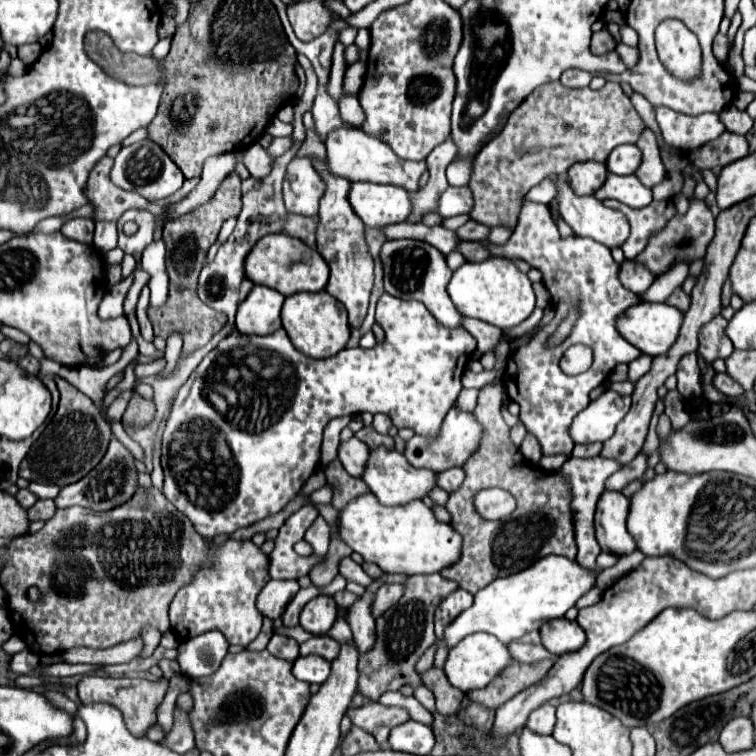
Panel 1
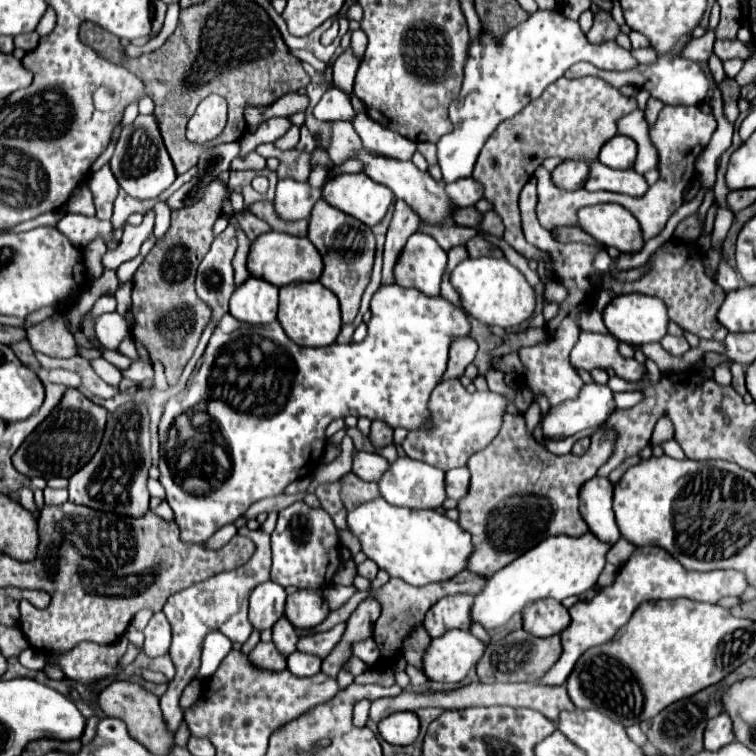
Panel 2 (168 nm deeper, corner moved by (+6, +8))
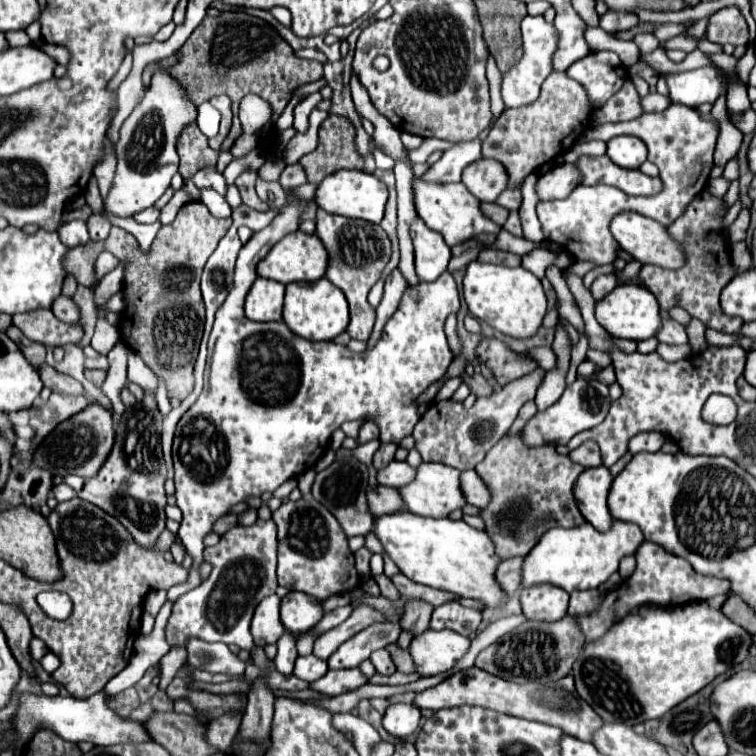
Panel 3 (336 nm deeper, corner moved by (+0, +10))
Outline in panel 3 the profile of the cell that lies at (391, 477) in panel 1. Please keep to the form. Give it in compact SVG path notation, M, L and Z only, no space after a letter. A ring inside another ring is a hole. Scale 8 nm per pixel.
M421 464L411 484L399 492L409 512L429 518L443 518L467 504L459 488L459 470L447 464Z

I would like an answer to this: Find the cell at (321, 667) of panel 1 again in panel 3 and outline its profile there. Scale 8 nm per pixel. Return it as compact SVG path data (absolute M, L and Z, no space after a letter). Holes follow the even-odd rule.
M301 656L301 658L297 658L297 662L295 662L295 676L297 678L301 678L301 680L305 680L305 682L315 682L315 680L319 680L325 672L329 670L329 666L327 666L327 662L325 660L319 660L317 656Z

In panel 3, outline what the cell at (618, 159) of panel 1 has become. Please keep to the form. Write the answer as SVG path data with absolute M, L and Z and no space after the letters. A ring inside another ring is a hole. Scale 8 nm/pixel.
M617 136L607 142L607 156L621 168L639 168L647 160L647 146L637 136Z

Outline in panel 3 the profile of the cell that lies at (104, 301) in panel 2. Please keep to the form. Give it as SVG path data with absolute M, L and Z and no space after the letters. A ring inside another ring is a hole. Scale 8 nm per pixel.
M63 294L57 298L57 302L51 304L51 310L53 310L53 314L55 314L59 320L63 320L65 324L75 324L75 322L79 320L77 306L73 304L71 298L67 298L67 296L63 296Z

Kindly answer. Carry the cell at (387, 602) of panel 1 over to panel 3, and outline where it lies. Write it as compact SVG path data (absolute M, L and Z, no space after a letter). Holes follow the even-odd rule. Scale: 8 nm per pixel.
M399 622L396 626L387 624L375 624L365 628L363 632L355 634L351 640L343 642L337 652L331 654L327 660L329 668L339 670L339 668L357 668L363 660L371 656L371 652L385 648L387 644L393 644L399 638L401 627Z

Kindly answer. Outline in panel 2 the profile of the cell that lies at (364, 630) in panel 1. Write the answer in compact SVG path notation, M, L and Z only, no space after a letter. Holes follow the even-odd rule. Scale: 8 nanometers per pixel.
M373 638L361 640L361 642L353 644L353 654L359 656L369 668L371 668L371 666L377 662L377 658L379 658L379 650L377 650L377 644L375 644Z

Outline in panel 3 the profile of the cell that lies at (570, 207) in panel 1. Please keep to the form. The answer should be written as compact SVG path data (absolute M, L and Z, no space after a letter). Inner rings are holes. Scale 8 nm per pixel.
M637 212L617 214L611 220L611 234L619 242L619 246L625 252L629 252L635 260L639 260L641 264L653 264L653 266L669 268L669 270L677 270L685 264L683 246L679 246L679 242L673 242L673 238L667 234L667 228L663 224L659 224L647 216L641 216Z

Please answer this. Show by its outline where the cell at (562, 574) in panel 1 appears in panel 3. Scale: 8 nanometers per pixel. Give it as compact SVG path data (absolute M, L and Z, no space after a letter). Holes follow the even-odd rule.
M613 520L611 530L599 532L591 524L583 524L577 528L551 528L543 534L541 542L525 556L523 564L523 586L533 584L555 584L567 592L573 590L589 590L603 584L613 572L617 572L623 556L635 554L643 542L643 532L639 526L631 522Z

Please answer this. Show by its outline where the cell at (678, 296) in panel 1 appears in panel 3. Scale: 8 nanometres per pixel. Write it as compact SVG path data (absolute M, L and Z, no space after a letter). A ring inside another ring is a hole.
M703 190L691 202L687 212L669 226L669 234L677 242L681 242L683 248L685 248L687 264L679 270L643 266L639 276L633 280L633 284L641 278L645 282L645 286L655 294L655 298L659 300L659 306L663 310L669 310L673 306L681 306L693 318L699 318L707 328L715 328L715 330L731 334L731 332L741 330L743 320L723 314L723 310L719 306L721 290L737 274L737 268L731 262L729 242L727 242L727 238L723 238L723 218L725 218L725 214L727 214L727 206L725 206L723 198L715 198L707 190Z

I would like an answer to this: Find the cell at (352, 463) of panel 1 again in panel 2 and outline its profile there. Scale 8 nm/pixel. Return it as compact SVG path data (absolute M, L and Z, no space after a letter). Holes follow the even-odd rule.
M357 450L353 454L353 472L361 478L361 480L369 480L369 482L377 482L383 472L389 468L389 462L373 452L365 452L365 450Z

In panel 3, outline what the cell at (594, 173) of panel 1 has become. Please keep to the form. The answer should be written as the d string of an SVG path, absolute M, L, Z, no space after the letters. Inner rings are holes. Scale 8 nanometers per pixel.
M573 164L553 166L549 172L539 176L539 182L535 184L537 198L543 200L557 200L567 198L581 182L581 174Z

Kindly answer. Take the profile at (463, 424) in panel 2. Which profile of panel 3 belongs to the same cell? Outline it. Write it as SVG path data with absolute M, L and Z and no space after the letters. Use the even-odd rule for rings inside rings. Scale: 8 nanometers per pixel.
M537 368L531 374L525 374L523 378L517 378L515 382L499 388L495 394L477 398L469 410L453 400L431 404L427 414L417 422L413 430L413 438L417 442L415 448L419 450L423 462L441 462L457 470L475 468L485 458L485 454L507 434L521 406L535 398L535 392L541 386L543 378L545 370Z

